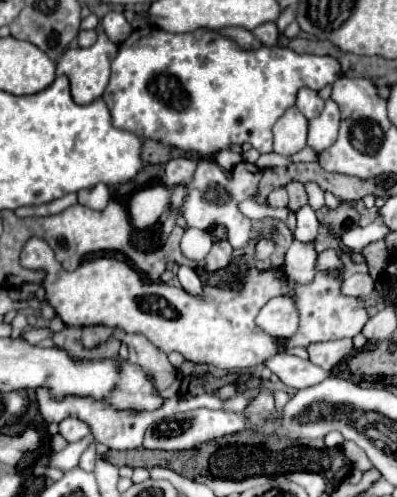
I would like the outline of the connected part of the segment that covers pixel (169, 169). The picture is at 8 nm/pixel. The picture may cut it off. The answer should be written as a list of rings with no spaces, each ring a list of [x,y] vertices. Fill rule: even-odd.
[[[173,158],[167,162],[165,166],[165,184],[169,188],[177,188],[177,186],[185,186],[191,182],[193,174],[195,174],[197,162],[191,158]]]

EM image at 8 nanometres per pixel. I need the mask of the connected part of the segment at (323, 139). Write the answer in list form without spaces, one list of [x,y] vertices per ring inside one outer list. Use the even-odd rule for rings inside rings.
[[[333,100],[325,102],[325,110],[309,120],[309,138],[307,144],[319,154],[321,148],[329,148],[333,140],[337,140],[337,130],[339,130],[339,108]]]

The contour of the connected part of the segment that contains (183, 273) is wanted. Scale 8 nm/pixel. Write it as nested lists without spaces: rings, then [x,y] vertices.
[[[179,266],[177,278],[179,278],[179,282],[181,282],[181,286],[183,286],[185,292],[189,292],[189,294],[193,294],[193,296],[201,296],[203,284],[201,284],[201,280],[199,280],[199,276],[197,276],[197,272],[195,272],[193,268],[189,268],[189,266]]]

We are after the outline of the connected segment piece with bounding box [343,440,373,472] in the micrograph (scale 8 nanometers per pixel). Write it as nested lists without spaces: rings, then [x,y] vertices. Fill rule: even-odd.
[[[347,440],[345,444],[343,444],[343,452],[345,452],[345,456],[353,462],[353,466],[357,468],[357,470],[361,470],[361,472],[367,472],[367,470],[371,470],[373,468],[373,464],[369,462],[369,458],[367,458],[367,454],[355,444],[355,442],[351,442],[351,440]]]

